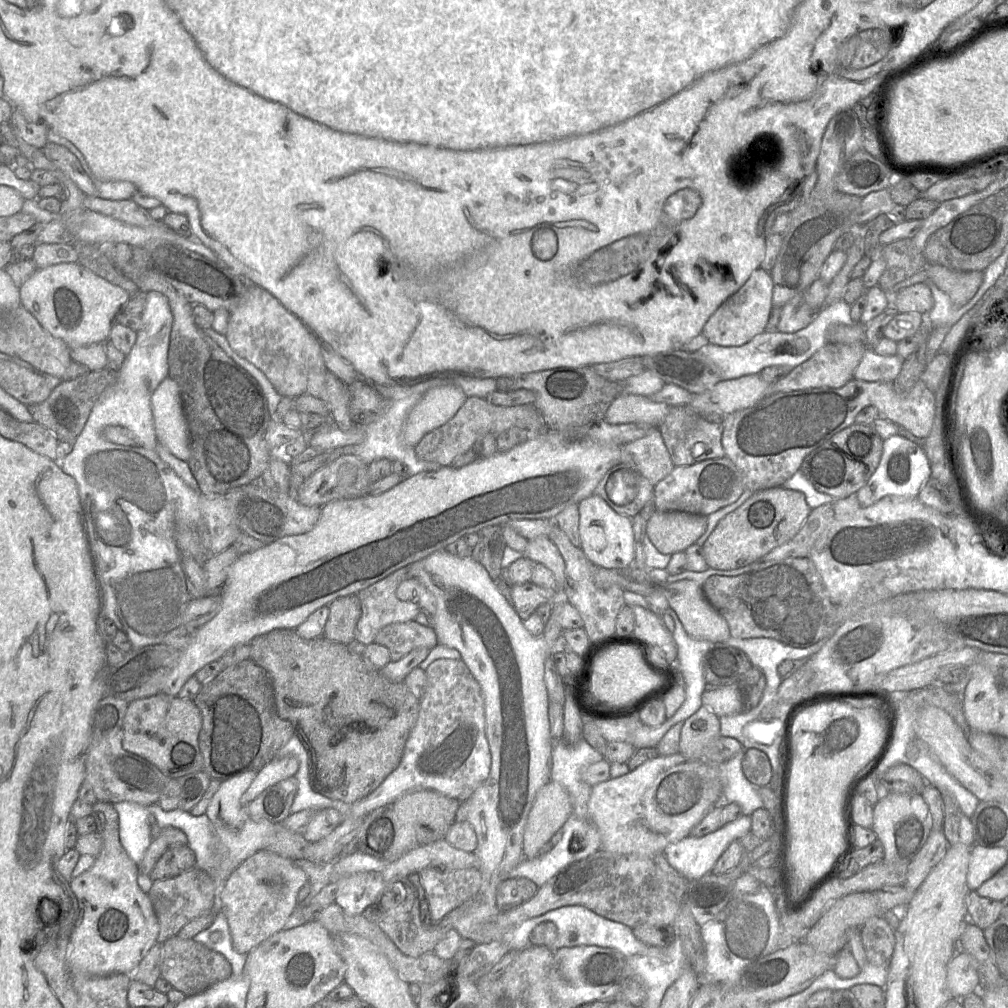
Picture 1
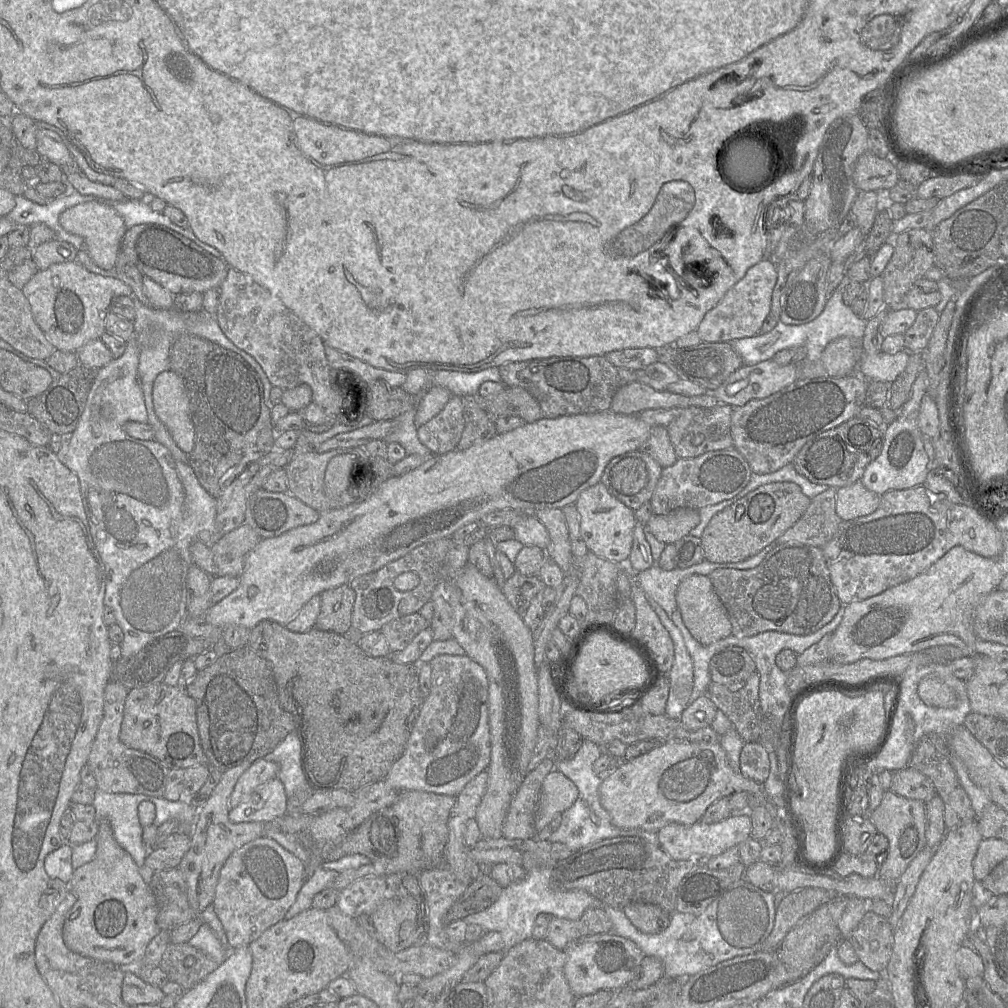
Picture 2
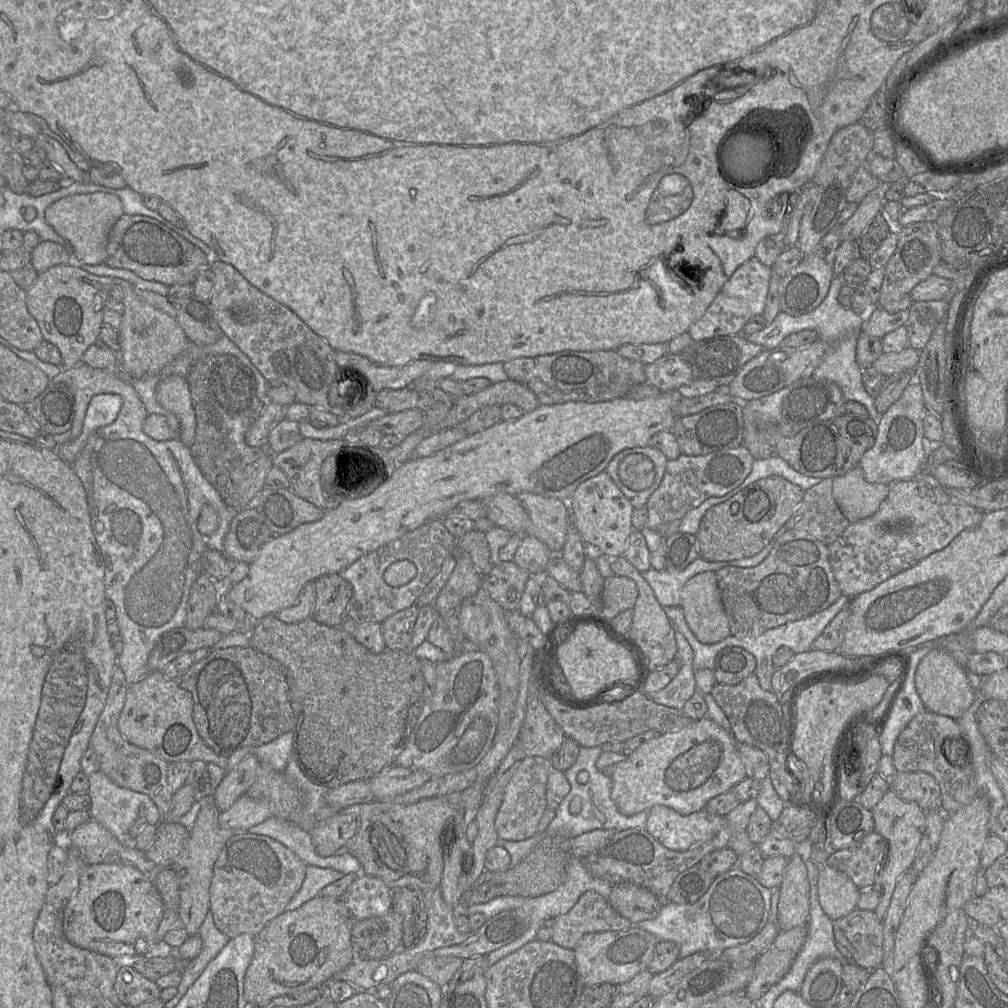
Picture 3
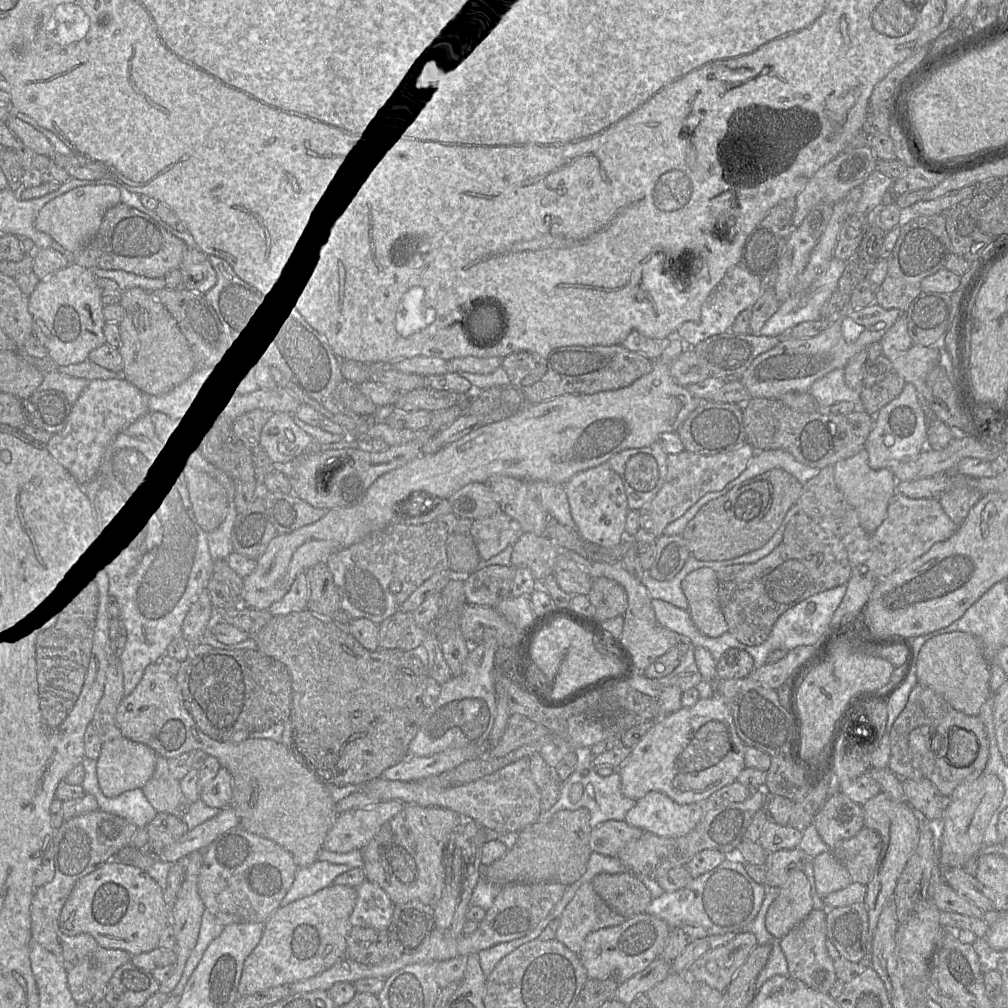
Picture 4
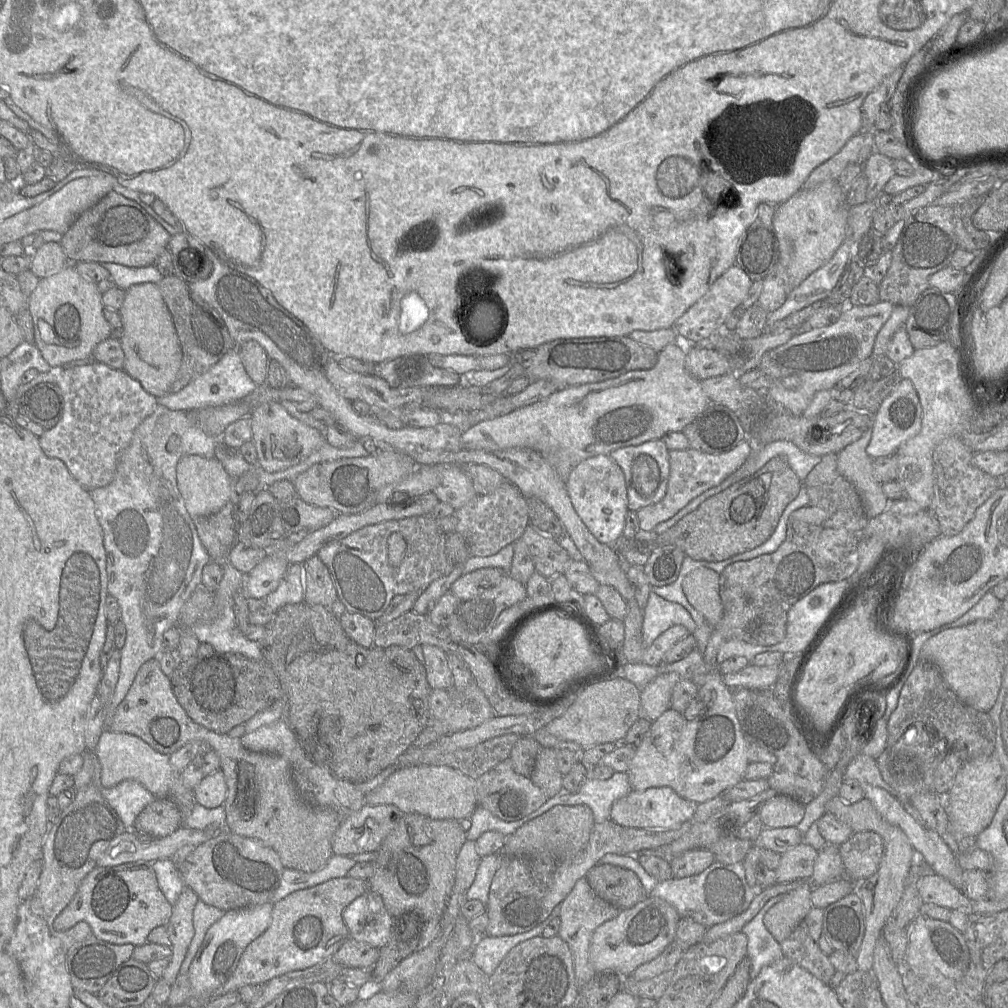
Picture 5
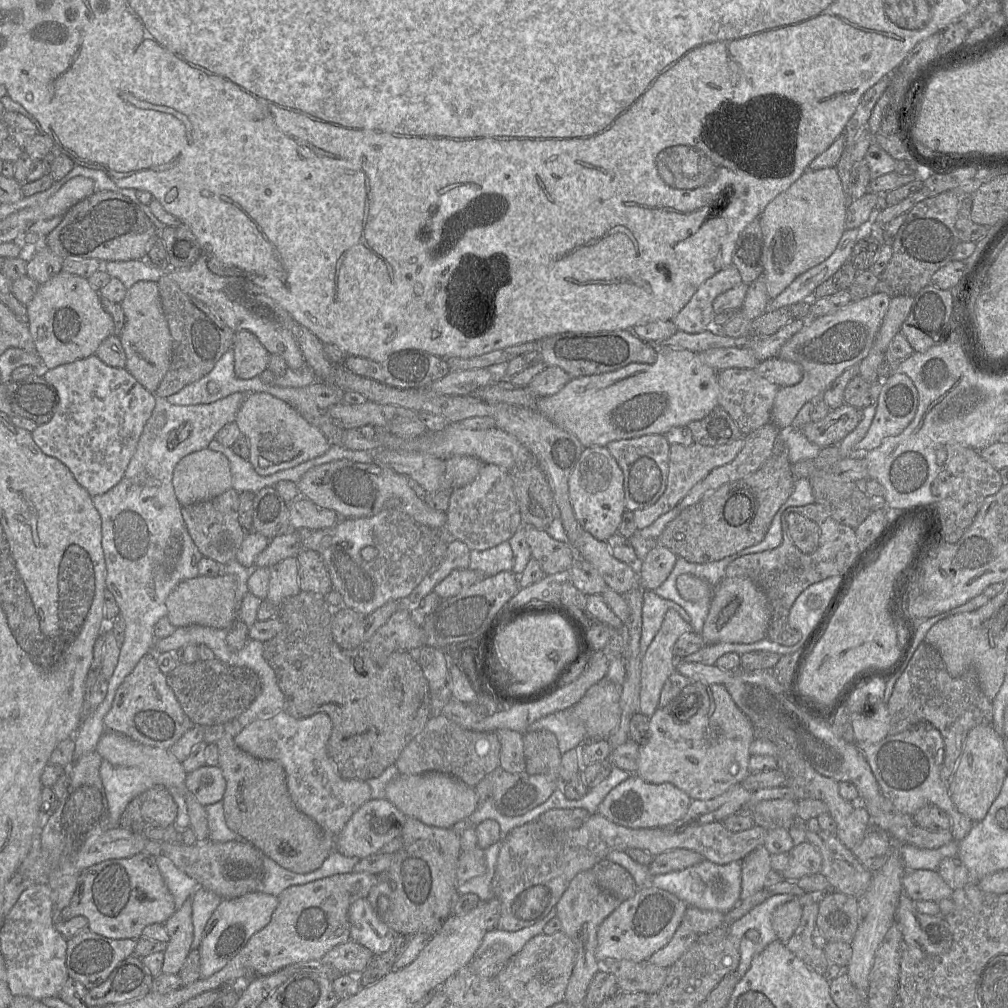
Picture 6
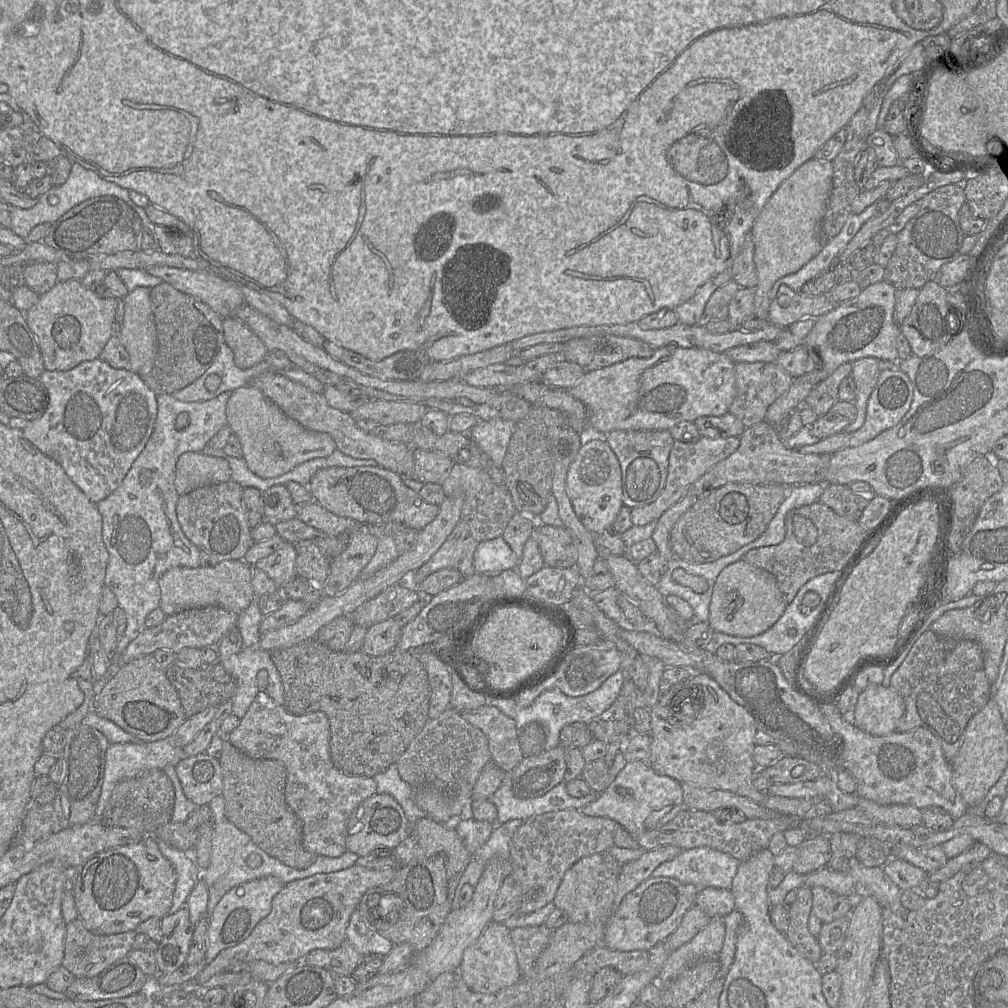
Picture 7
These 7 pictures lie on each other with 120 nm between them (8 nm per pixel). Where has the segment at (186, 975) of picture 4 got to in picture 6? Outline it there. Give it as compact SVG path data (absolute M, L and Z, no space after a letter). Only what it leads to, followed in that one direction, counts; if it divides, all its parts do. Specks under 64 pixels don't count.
M197 887L193 893L192 923L194 937L191 950L199 949L206 925L222 900L221 897L203 887Z

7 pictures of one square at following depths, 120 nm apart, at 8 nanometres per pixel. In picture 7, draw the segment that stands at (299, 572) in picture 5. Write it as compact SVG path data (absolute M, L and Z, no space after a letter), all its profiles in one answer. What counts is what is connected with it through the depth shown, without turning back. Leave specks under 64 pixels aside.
M285 541L272 554L258 560L254 567L264 571L281 588L298 576L296 557L297 552L294 544Z

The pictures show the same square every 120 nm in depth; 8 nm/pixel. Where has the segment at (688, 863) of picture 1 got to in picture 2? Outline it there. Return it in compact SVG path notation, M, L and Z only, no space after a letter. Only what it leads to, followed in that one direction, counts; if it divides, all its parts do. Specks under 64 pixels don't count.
M730 815L712 824L700 820L692 825L670 823L657 831L657 837L660 847L674 860L709 859L747 840L751 836L751 829L748 815Z

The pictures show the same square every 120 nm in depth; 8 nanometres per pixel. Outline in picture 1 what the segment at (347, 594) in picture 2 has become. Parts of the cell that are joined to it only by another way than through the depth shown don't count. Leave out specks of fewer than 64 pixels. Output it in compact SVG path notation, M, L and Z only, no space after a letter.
M357 595L339 597L329 605L329 615L323 637L345 645L355 641L355 628L361 616L361 603Z

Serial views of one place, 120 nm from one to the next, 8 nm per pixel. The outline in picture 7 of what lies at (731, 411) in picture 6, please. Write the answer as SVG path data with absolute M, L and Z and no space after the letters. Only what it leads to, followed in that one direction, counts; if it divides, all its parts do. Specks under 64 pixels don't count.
M775 362L735 363L736 396L729 407L729 413L736 416L745 428L764 421L769 406L790 388L793 380Z

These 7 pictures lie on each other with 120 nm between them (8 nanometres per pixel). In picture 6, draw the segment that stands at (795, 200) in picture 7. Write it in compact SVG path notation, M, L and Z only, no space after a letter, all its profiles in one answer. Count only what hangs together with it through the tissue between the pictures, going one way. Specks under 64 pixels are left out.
M835 167L807 169L788 189L777 195L759 216L763 236L763 273L770 300L800 274L827 259L845 228L849 197Z

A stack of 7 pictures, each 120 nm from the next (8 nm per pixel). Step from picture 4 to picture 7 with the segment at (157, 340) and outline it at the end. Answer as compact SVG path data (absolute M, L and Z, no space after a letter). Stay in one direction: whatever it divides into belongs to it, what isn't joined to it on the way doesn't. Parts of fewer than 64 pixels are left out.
M139 286L124 297L124 320L119 333L120 340L130 356L130 370L141 377L146 376L151 371L157 353L157 331L150 291L151 288Z

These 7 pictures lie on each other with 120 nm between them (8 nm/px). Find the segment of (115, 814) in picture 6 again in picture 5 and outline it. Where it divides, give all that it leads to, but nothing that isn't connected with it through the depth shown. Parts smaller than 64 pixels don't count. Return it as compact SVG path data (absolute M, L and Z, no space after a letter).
M92 753L92 782L111 807L118 813L127 829L133 825L139 813L156 797L142 784L135 780L124 780L114 787L106 788L101 783L101 764Z

